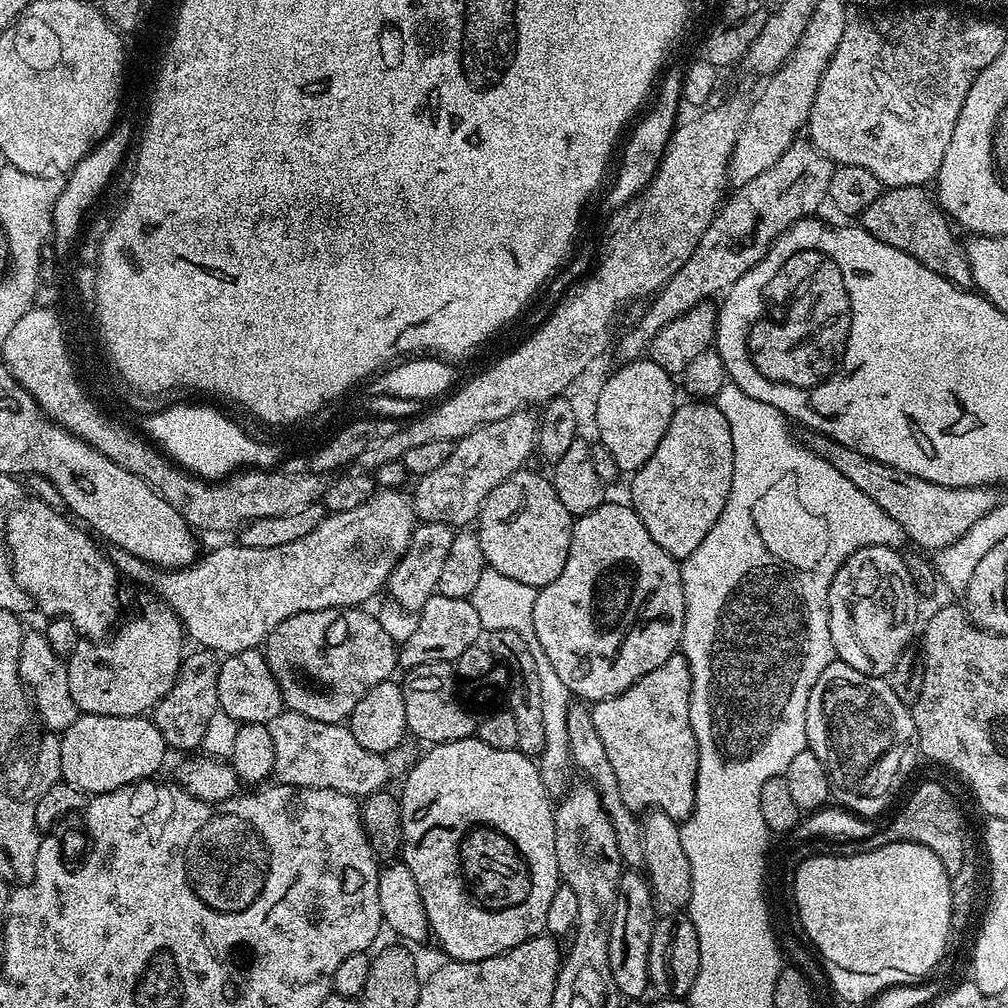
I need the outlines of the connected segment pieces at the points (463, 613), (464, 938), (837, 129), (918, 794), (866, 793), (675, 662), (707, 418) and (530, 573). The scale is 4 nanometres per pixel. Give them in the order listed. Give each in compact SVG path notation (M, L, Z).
M437 594L418 609L417 616L420 617L412 633L405 638L404 644L402 640L398 648L398 664L401 669L417 668L434 662L454 662L462 650L481 639L479 636L482 636L482 629L470 599L446 598Z
M469 738L458 742L434 744L427 749L424 757L417 759L403 777L404 789L398 792L400 813L402 814L402 834L404 846L402 862L414 874L414 882L418 882L418 894L422 894L422 906L426 906L426 918L431 935L436 936L440 948L448 960L465 960L474 962L482 958L494 958L530 938L541 935L546 929L546 914L550 911L550 902L562 881L558 870L558 854L554 854L554 800L548 796L539 777L537 761L525 756L519 750L494 750L494 746L486 746L486 742Z
M912 4L909 8L896 8L889 14L888 20L856 20L853 19L842 34L842 42L834 50L830 62L820 79L816 97L812 103L812 112L808 116L806 132L809 132L810 143L823 156L828 157L833 165L849 164L862 166L862 170L870 170L874 178L878 178L884 188L905 188L906 186L924 186L935 177L936 171L942 166L942 158L946 154L946 146L950 146L950 134L954 134L954 122L958 122L958 114L962 114L962 102L966 102L966 94L970 94L970 86L974 86L974 78L1002 50L1006 43L1004 28L992 20L983 20L983 15L973 14L968 10L955 12L944 4Z
M920 784L912 792L912 797L904 804L904 809L885 826L876 830L872 836L862 838L850 838L849 840L837 839L812 839L802 844L805 853L813 856L853 856L854 854L870 854L870 850L878 850L882 846L886 846L890 842L914 842L926 846L930 850L934 850L934 854L938 854L938 858L942 862L942 866L949 874L953 874L961 869L962 862L969 855L968 840L964 837L964 816L960 813L960 804L943 788L940 784Z
M838 658L822 670L818 682L814 682L810 690L810 698L806 702L806 738L807 748L818 754L818 762L826 766L832 796L840 799L839 803L849 812L867 818L875 817L875 812L883 810L884 799L899 782L900 775L911 766L912 759L918 756L916 727L909 705L898 702L887 679L862 674Z
M677 654L666 658L658 670L650 670L634 686L630 686L622 694L611 696L605 700L595 701L591 705L590 711L594 718L594 730L598 730L598 738L602 738L602 747L606 749L606 758L610 758L610 766L614 769L614 775L618 778L618 790L622 790L622 802L631 812L637 814L647 813L649 810L665 812L671 820L683 822L694 810L694 794L696 793L696 775L698 774L698 742L694 738L694 730L690 726L690 694L692 693L692 679L690 678L690 666L683 654Z
M716 402L692 403L696 404L681 403L677 407L670 418L670 426L666 426L666 434L662 434L662 442L658 442L658 450L654 450L648 461L630 476L633 490L631 508L638 518L642 518L642 526L650 530L650 538L654 538L654 542L658 542L658 546L662 546L662 550L666 550L666 554L673 556L677 562L694 554L702 538L710 534L710 526L718 522L726 506L734 474L733 421L728 421L727 414L714 404Z
M528 471L510 474L502 486L490 490L478 517L478 535L487 567L539 590L566 566L574 518L562 506L551 479Z

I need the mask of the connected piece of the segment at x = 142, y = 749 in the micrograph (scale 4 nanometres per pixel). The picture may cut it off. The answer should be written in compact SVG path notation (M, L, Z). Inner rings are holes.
M81 714L74 726L60 736L60 774L65 784L72 784L86 794L113 792L127 784L155 777L164 764L166 745L158 726L144 716L90 716Z

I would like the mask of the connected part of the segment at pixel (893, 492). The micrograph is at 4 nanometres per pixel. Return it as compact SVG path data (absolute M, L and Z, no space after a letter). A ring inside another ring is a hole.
M811 430L803 433L803 443L814 454L818 454L842 478L850 478L866 498L874 498L898 526L902 526L905 537L913 540L920 548L929 548L932 554L942 548L949 548L958 542L990 510L994 510L998 503L997 489L992 486L982 488L951 488L938 486L934 482L926 482L926 478L918 478L914 474L906 474L894 466L886 466L875 458L866 458L866 454L858 454L858 450L850 450L850 446L842 446L837 440L824 436L820 432Z

